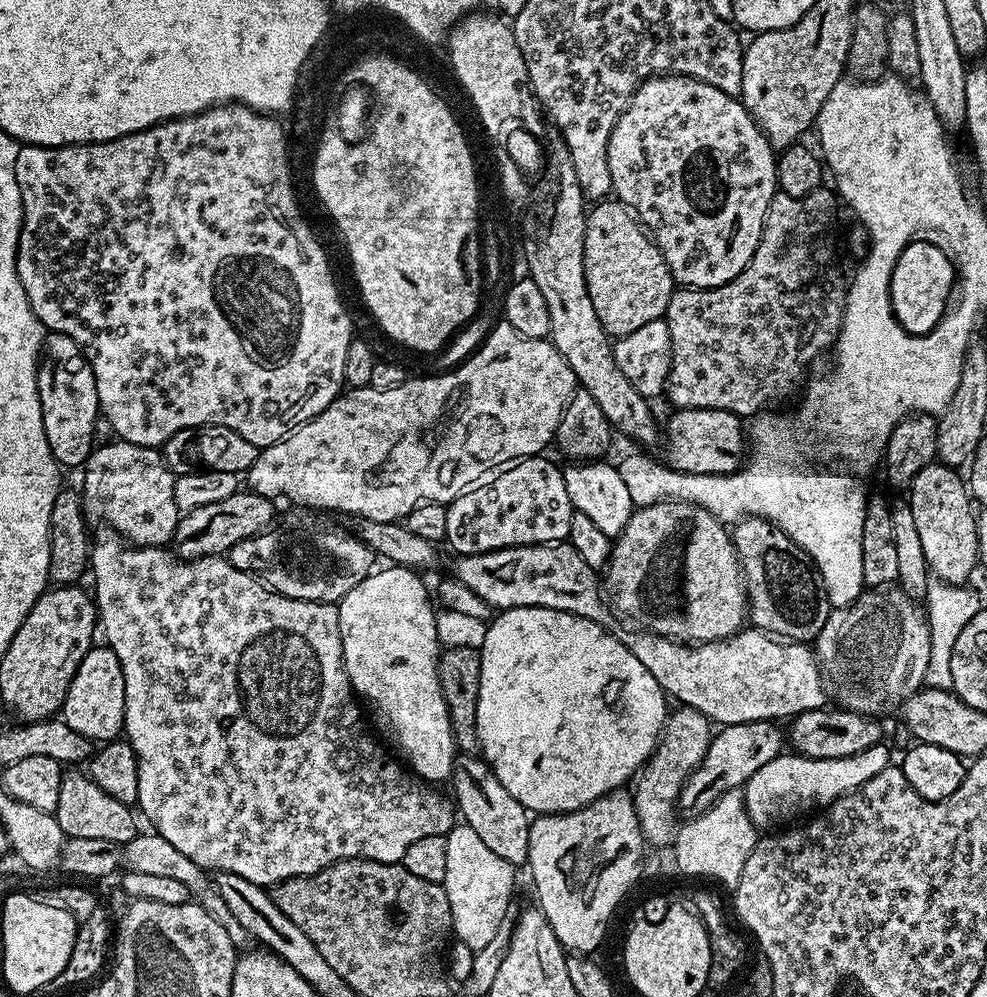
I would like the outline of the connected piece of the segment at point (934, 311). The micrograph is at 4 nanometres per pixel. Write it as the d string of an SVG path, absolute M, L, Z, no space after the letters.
M926 238L913 239L899 255L898 262L891 274L891 306L896 320L912 336L924 336L936 328L944 316L948 301L956 284L956 268L939 245L928 242Z

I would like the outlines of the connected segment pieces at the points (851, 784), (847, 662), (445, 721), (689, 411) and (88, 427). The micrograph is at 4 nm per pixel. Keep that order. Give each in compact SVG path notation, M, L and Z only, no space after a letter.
M881 742L866 749L862 753L854 753L844 758L814 758L804 757L797 754L781 754L775 756L758 774L754 774L744 783L744 805L748 816L757 829L768 830L771 824L784 826L795 818L799 812L811 813L812 807L816 810L823 810L832 801L848 792L860 788L874 774L878 774L883 768L889 767L887 743Z
M899 586L865 590L854 602L832 608L826 626L822 626L814 641L817 660L829 660L826 676L840 695L839 707L873 717L925 687L923 675L930 650L931 630L925 609Z
M384 567L388 568L381 572L380 569L373 570L369 576L362 578L362 582L358 582L358 586L354 586L354 590L350 590L350 594L346 594L338 602L344 669L352 684L353 693L361 701L369 700L373 710L380 715L381 722L392 731L392 736L400 747L399 755L406 761L407 767L421 780L447 781L456 764L458 749L450 730L446 700L442 698L442 688L438 682L436 661L440 658L442 645L436 637L434 600L430 595L429 585L427 588L416 577L419 575L413 569Z
M682 408L671 414L668 425L662 428L667 467L686 474L730 474L742 467L746 459L746 428L741 417L726 410L701 408Z
M48 332L45 335L44 347L40 350L40 362L36 366L36 381L46 442L57 464L65 469L79 469L88 461L94 447L92 435L96 432L100 403L92 368L88 365L84 351L74 342L74 338L57 332Z

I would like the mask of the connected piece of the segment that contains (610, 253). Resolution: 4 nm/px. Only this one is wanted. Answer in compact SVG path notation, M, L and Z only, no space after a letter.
M605 198L591 205L590 211L587 213L588 221L586 222L586 230L584 231L584 269L586 270L586 290L590 294L590 302L594 302L594 310L598 314L598 322L602 322L602 326L608 331L609 337L619 338L626 334L634 334L634 330L642 330L642 326L646 326L646 322L654 322L661 319L668 311L668 303L674 291L674 281L670 270L666 266L666 262L662 258L662 254L658 250L658 246L652 242L651 236L642 227L639 219L633 213L628 211L625 204L621 204L615 198Z

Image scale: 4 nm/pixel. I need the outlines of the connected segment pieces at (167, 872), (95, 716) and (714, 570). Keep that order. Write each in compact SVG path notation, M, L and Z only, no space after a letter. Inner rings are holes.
M144 832L137 833L131 842L123 845L121 851L121 865L125 871L141 872L141 874L153 874L155 876L166 876L167 878L174 878L188 886L191 897L197 902L201 903L203 908L211 914L216 921L222 923L222 928L230 935L230 940L237 948L245 947L246 942L249 943L250 937L248 931L243 929L238 923L238 918L230 913L230 908L226 906L222 896L218 894L218 890L209 876L209 873L197 866L196 863L190 861L190 858L182 854L162 838L157 832ZM244 945L244 946L243 946Z
M94 646L82 658L74 678L70 682L68 697L64 699L62 709L62 719L71 730L77 731L78 734L84 735L93 742L107 742L117 739L124 730L124 707L126 706L126 686L122 678L122 662L118 662L118 654L107 646Z
M663 500L645 508L636 508L633 511L630 522L626 522L622 534L615 537L612 556L608 560L606 571L602 576L602 588L611 607L619 615L621 612L622 615L637 620L640 623L637 625L641 629L657 632L659 636L665 636L671 640L679 640L681 644L705 644L711 640L726 640L735 637L736 633L745 627L748 616L748 593L744 587L744 574L740 570L740 560L736 556L736 547L732 545L729 529L721 520L714 518L714 514L702 510L697 504L687 504L681 500Z

